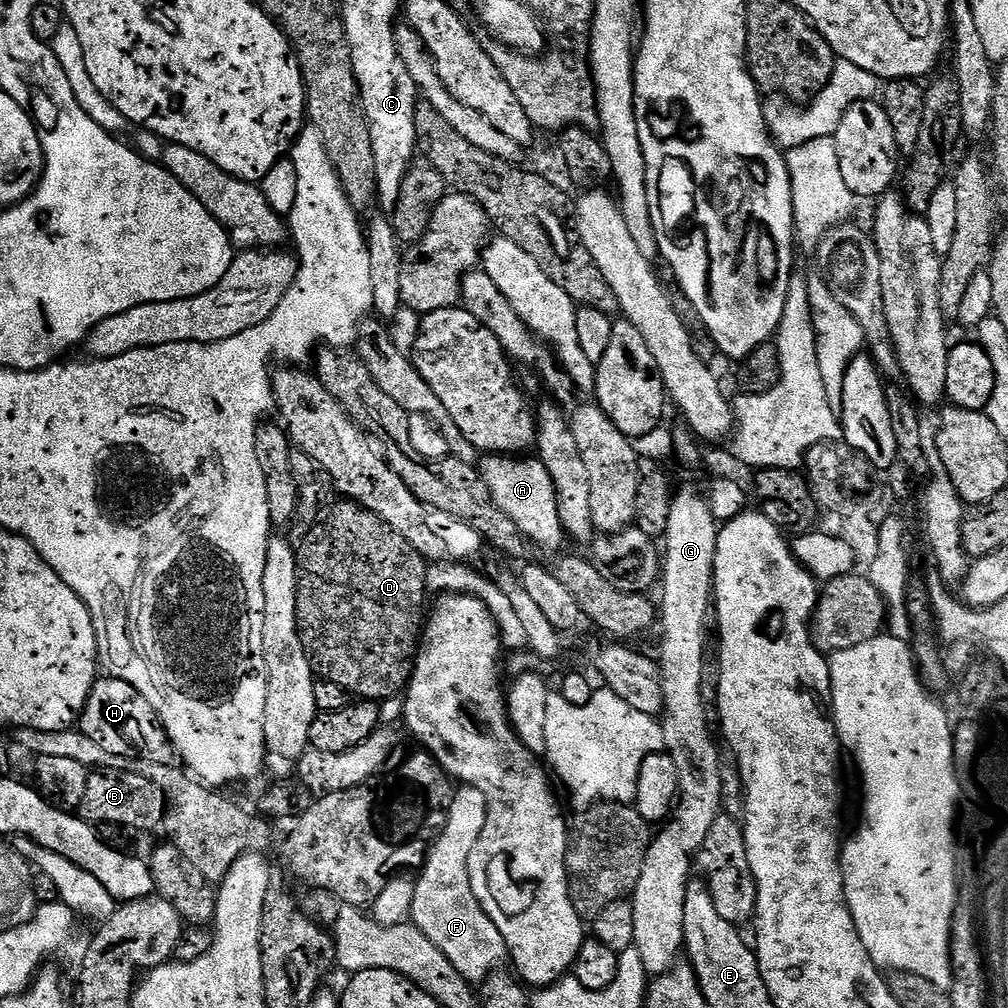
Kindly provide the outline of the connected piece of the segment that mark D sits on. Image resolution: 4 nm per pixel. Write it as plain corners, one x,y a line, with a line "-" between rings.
351,502
333,503
327,509
323,519
311,525
307,532
308,537
305,538
304,545
299,545
296,554
296,573
298,574
296,621
300,631
300,644
304,647
306,658
312,667
312,675
340,686
342,690
360,700
373,702
389,700
391,696
397,695
407,685
408,677
412,674
414,657
422,635
422,617
426,612
426,604
424,608
424,592
429,591
429,565
426,563
424,556
418,554
418,550
414,550
414,546
410,546
410,542
406,542
406,538
398,535
388,524
383,524
374,513
368,512
365,508
361,508
360,505

